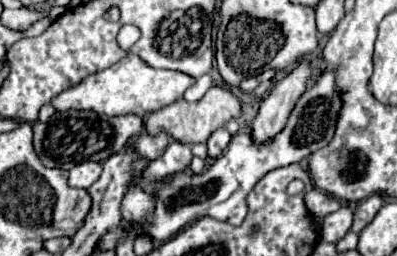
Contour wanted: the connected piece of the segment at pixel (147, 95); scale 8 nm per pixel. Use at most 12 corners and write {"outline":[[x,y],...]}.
{"outline":[[143,59],[93,73],[51,103],[109,117],[155,113],[195,83]]}

